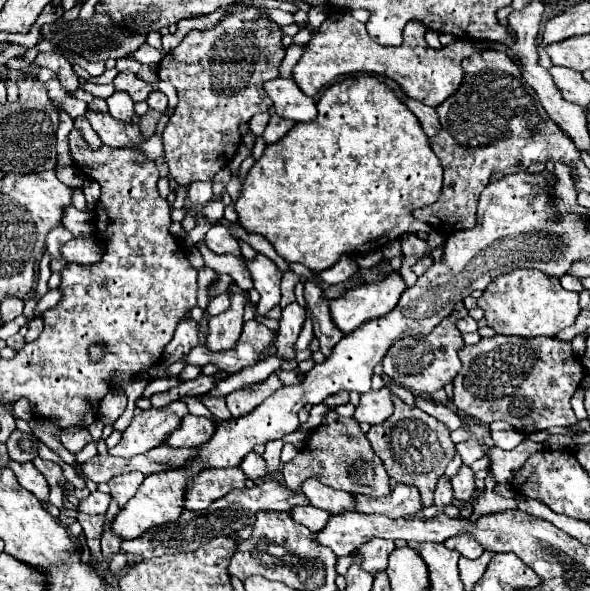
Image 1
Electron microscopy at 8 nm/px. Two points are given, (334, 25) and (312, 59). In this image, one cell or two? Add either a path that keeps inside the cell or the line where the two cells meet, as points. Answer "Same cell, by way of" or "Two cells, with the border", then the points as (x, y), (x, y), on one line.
Same cell, by way of (328, 52)

